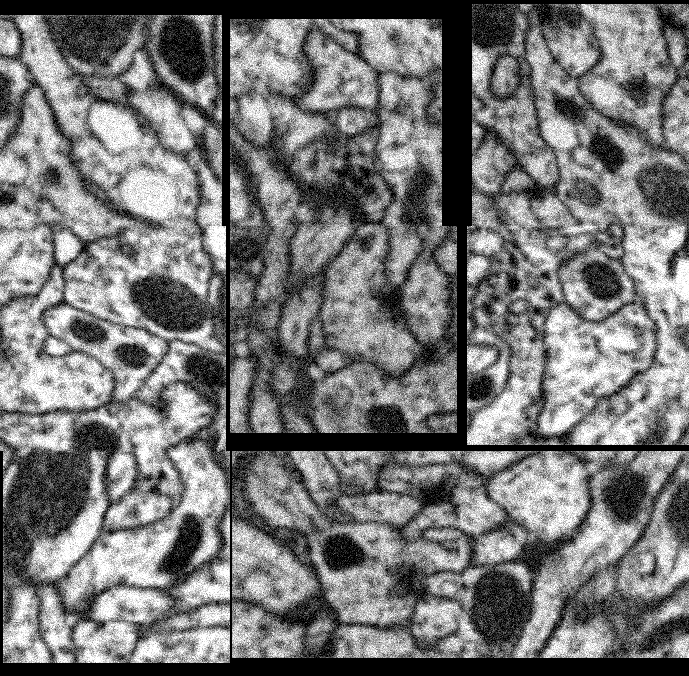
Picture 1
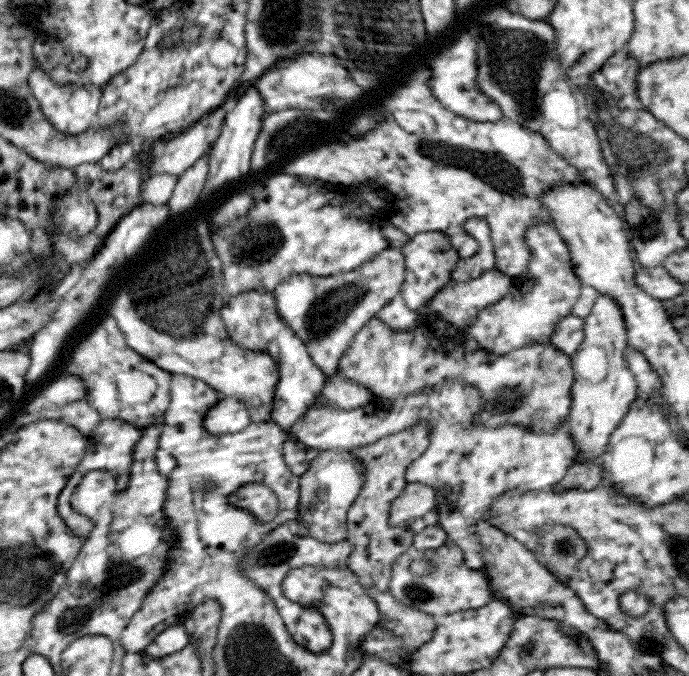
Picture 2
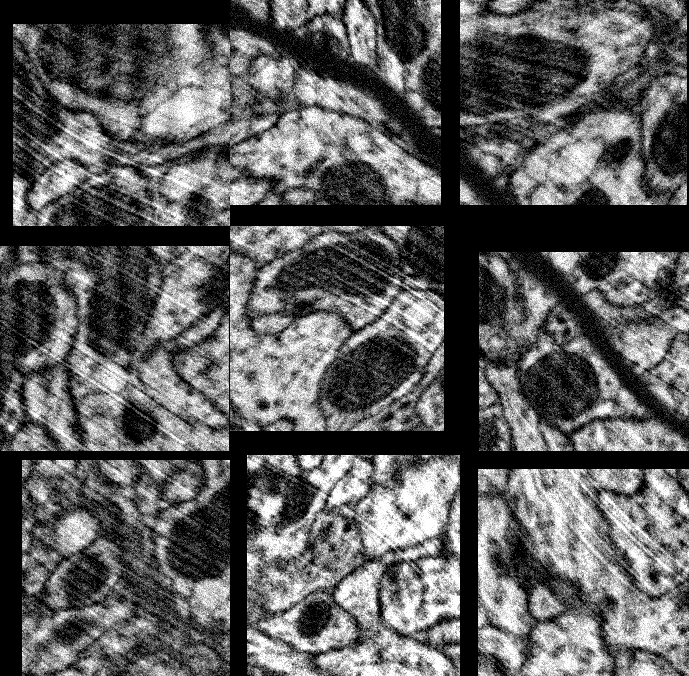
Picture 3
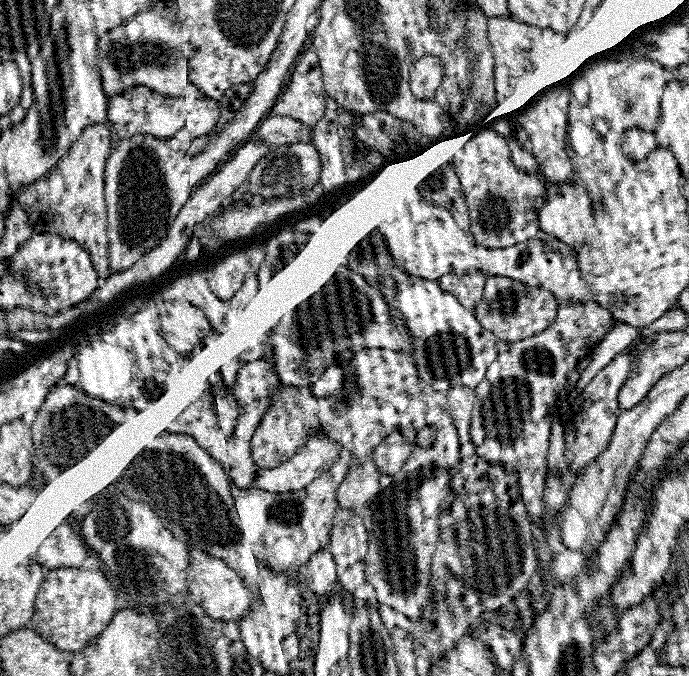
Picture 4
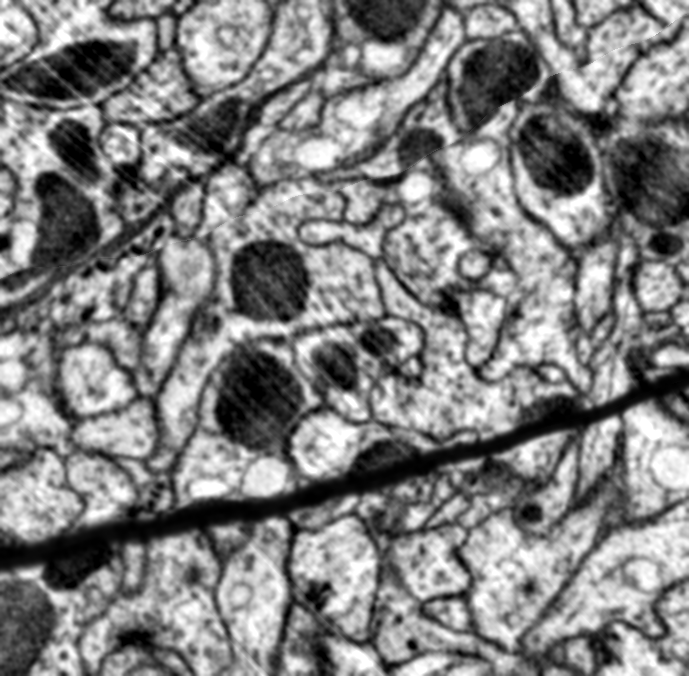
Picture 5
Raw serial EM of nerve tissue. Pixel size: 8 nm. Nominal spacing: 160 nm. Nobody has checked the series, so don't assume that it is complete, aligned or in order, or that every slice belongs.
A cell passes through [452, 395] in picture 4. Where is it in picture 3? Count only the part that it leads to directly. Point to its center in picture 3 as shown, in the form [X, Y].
[356, 483]

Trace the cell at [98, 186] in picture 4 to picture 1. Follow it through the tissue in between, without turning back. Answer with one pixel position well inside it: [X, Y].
[340, 79]

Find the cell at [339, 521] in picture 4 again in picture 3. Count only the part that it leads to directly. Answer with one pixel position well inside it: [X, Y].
[185, 485]

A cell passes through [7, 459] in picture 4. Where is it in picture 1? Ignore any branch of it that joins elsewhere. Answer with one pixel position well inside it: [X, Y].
[1, 37]

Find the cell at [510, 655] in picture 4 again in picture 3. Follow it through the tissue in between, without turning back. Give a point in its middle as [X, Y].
[257, 508]

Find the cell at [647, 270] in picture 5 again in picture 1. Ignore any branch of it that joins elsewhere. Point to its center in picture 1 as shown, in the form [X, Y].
[234, 290]

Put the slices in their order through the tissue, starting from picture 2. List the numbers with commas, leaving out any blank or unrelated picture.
2, 1, 5, 3, 4

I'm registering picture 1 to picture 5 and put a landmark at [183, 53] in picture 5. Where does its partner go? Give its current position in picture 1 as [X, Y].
[287, 24]

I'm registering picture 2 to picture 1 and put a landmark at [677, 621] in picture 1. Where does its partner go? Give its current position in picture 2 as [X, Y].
[448, 146]

